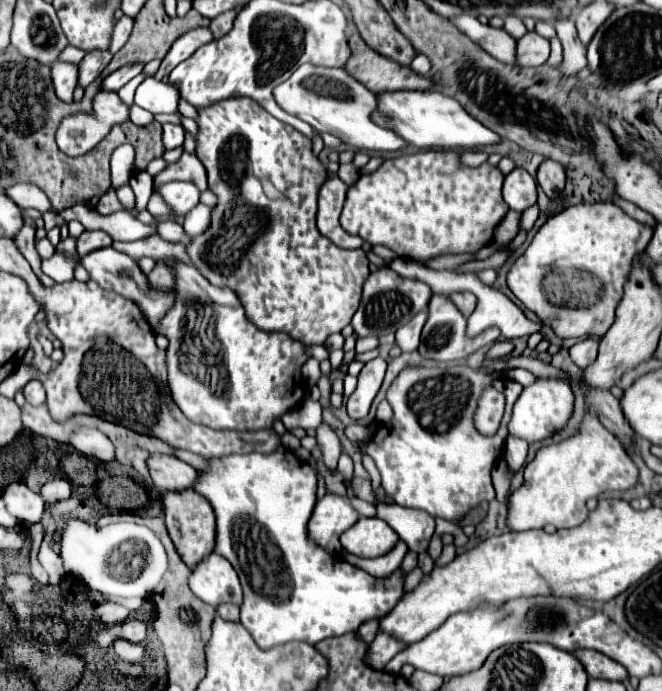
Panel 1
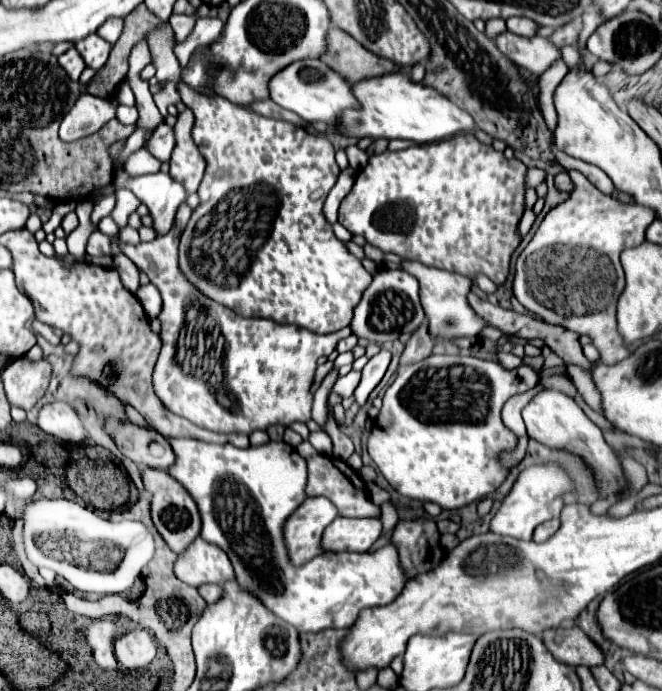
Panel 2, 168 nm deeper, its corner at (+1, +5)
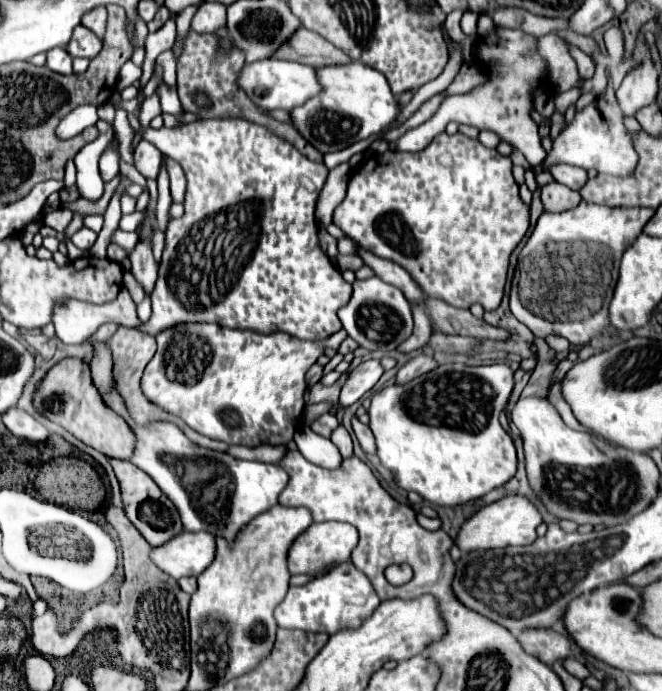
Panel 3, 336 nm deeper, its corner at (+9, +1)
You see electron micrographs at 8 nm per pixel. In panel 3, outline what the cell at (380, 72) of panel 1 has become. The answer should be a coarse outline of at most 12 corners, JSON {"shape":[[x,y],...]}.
{"shape":[[300,27],[276,59],[320,69],[350,59],[322,35]]}

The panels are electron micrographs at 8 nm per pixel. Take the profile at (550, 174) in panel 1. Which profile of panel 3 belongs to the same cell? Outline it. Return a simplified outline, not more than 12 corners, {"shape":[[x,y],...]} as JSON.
{"shape":[[556,181],[542,187],[544,211],[562,213],[580,203],[578,191]]}

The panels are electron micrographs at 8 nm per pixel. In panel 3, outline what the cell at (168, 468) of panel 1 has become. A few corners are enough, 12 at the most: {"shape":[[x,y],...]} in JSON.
{"shape":[[82,359],[50,367],[32,403],[76,439],[130,459],[134,435]]}

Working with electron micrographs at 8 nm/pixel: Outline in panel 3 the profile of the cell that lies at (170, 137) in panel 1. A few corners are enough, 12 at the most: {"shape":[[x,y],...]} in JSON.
{"shape":[[142,139],[134,149],[134,167],[156,179],[162,153]]}

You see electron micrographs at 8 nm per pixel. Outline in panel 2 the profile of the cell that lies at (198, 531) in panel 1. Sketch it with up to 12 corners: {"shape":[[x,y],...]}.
{"shape":[[142,473],[152,521],[174,553],[200,535],[192,495],[170,473]]}

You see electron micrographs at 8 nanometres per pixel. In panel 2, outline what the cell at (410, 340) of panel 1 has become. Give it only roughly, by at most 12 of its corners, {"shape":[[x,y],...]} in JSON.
{"shape":[[424,321],[406,343],[400,363],[428,357],[434,341]]}

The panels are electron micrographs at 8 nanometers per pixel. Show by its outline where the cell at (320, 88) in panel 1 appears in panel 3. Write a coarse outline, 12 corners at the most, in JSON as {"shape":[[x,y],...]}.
{"shape":[[244,63],[238,87],[260,109],[302,105],[320,85],[308,65]]}

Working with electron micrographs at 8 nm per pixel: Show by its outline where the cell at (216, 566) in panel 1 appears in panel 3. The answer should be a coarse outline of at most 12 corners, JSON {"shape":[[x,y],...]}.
{"shape":[[182,531],[150,559],[174,579],[214,561],[214,537]]}

